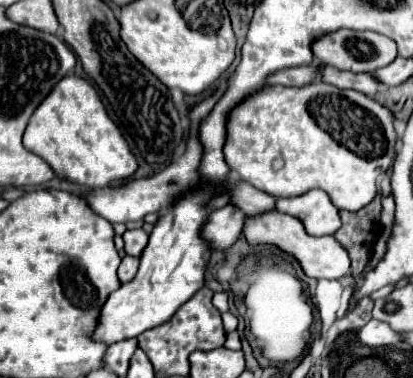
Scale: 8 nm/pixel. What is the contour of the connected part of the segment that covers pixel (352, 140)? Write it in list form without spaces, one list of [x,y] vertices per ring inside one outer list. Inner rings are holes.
[[[313,83],[307,87],[265,87],[261,93],[245,99],[229,115],[229,137],[223,147],[227,165],[253,187],[273,197],[295,197],[309,189],[323,189],[337,209],[359,211],[377,195],[377,177],[383,175],[397,157],[395,117],[381,103],[371,97],[337,89],[327,83]]]

